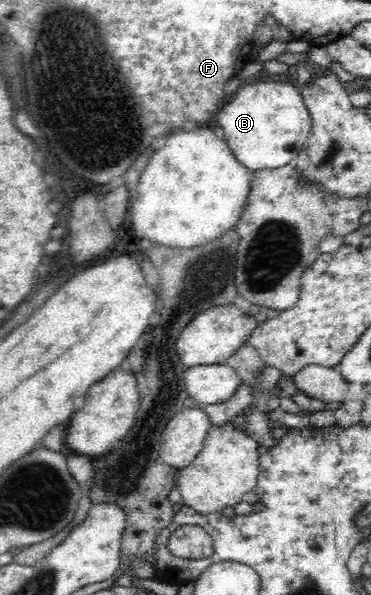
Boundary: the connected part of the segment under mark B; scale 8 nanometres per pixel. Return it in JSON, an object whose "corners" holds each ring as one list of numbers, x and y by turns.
{"corners":[[257,82,257,84,240,86,232,94,232,99,217,111,212,123,218,123,223,129,223,139,233,156,252,173,259,170,275,170,289,164,303,150,312,128,310,114,300,91,292,85,281,82]]}

